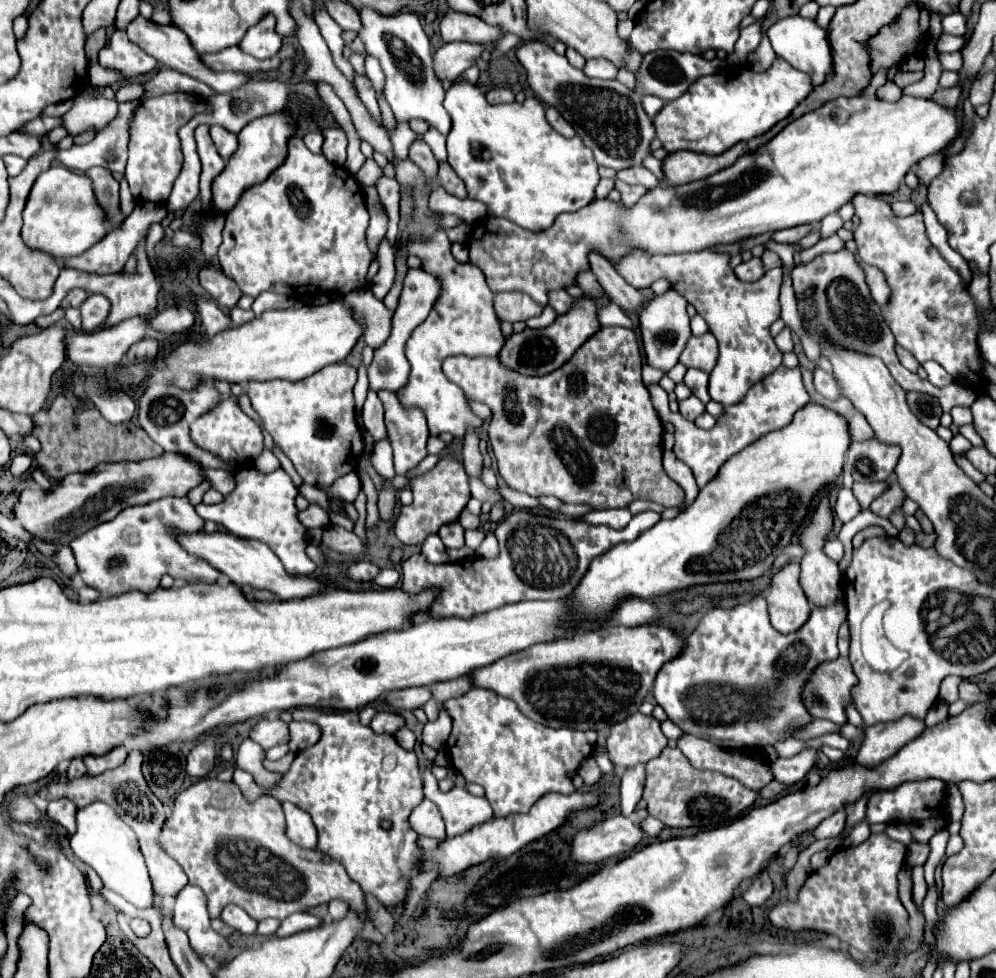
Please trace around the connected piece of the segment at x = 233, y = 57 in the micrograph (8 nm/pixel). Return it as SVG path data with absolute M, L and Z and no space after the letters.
M284 44L280 54L270 58L270 60L256 60L244 52L240 52L238 46L232 48L224 48L216 54L200 54L202 62L210 68L210 70L236 70L236 72L252 72L252 70L274 70L280 66L280 60L286 56L294 56L294 46Z

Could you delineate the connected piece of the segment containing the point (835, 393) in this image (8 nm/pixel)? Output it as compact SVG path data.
M816 368L816 370L814 370L814 386L816 386L816 390L818 390L824 398L838 400L838 398L842 396L838 382L836 382L830 374L826 374L822 368Z

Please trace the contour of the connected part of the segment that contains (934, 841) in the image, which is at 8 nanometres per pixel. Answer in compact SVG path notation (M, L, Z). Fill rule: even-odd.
M940 828L932 838L930 838L930 856L924 864L924 870L926 870L926 882L930 887L934 884L934 870L936 866L940 864L940 860L944 858L944 850L946 850L946 842L948 842L950 834L948 834L948 828Z

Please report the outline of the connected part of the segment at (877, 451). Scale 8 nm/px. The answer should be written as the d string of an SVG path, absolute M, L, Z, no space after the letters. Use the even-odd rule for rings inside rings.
M878 438L852 442L846 452L846 468L856 482L886 480L900 458L900 446L884 444Z

